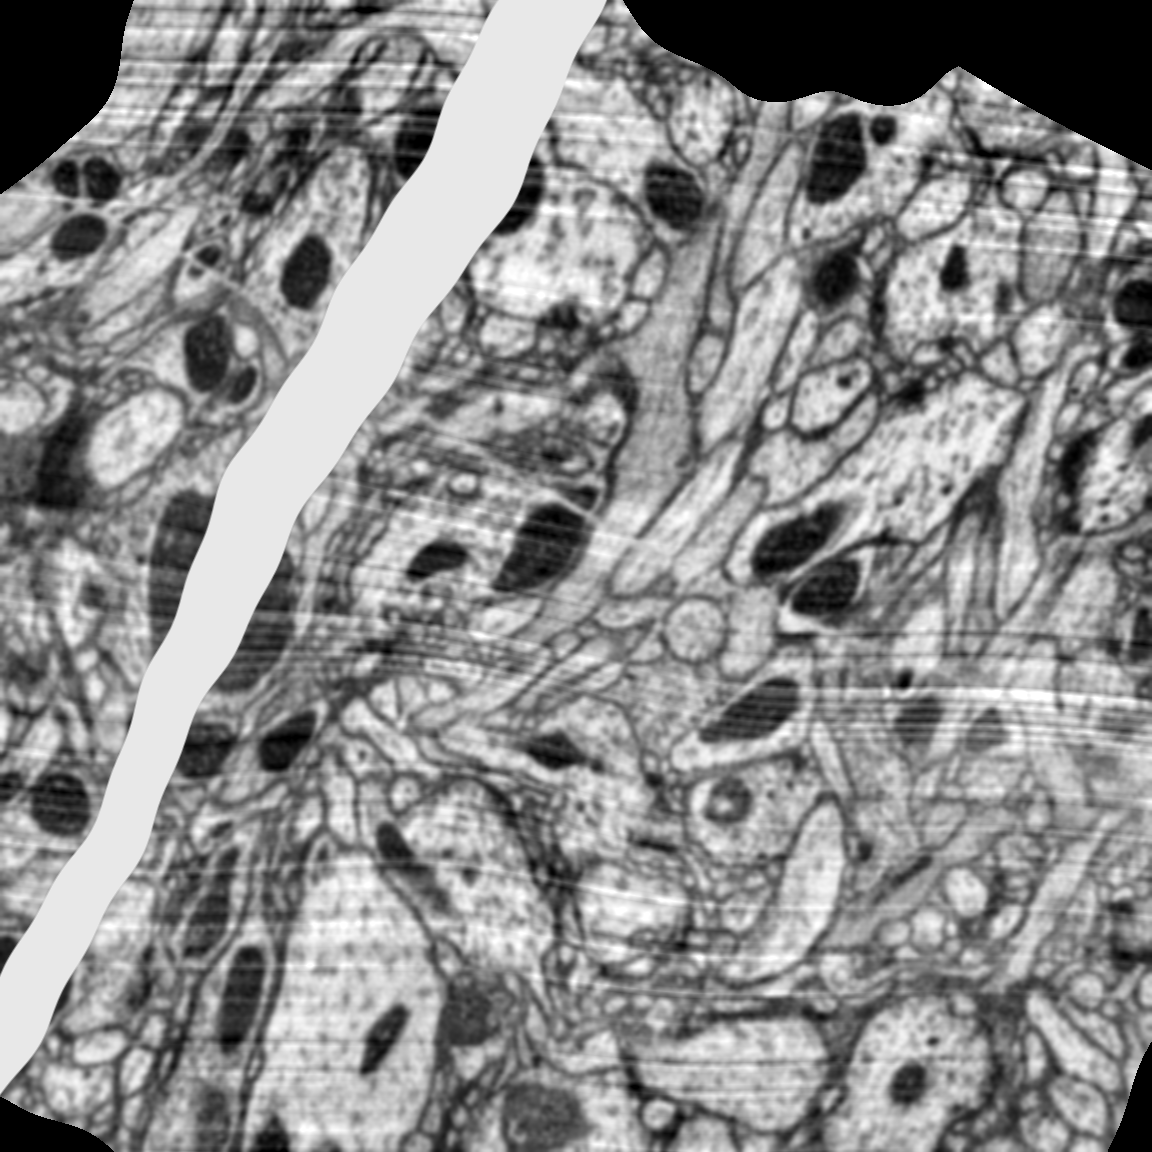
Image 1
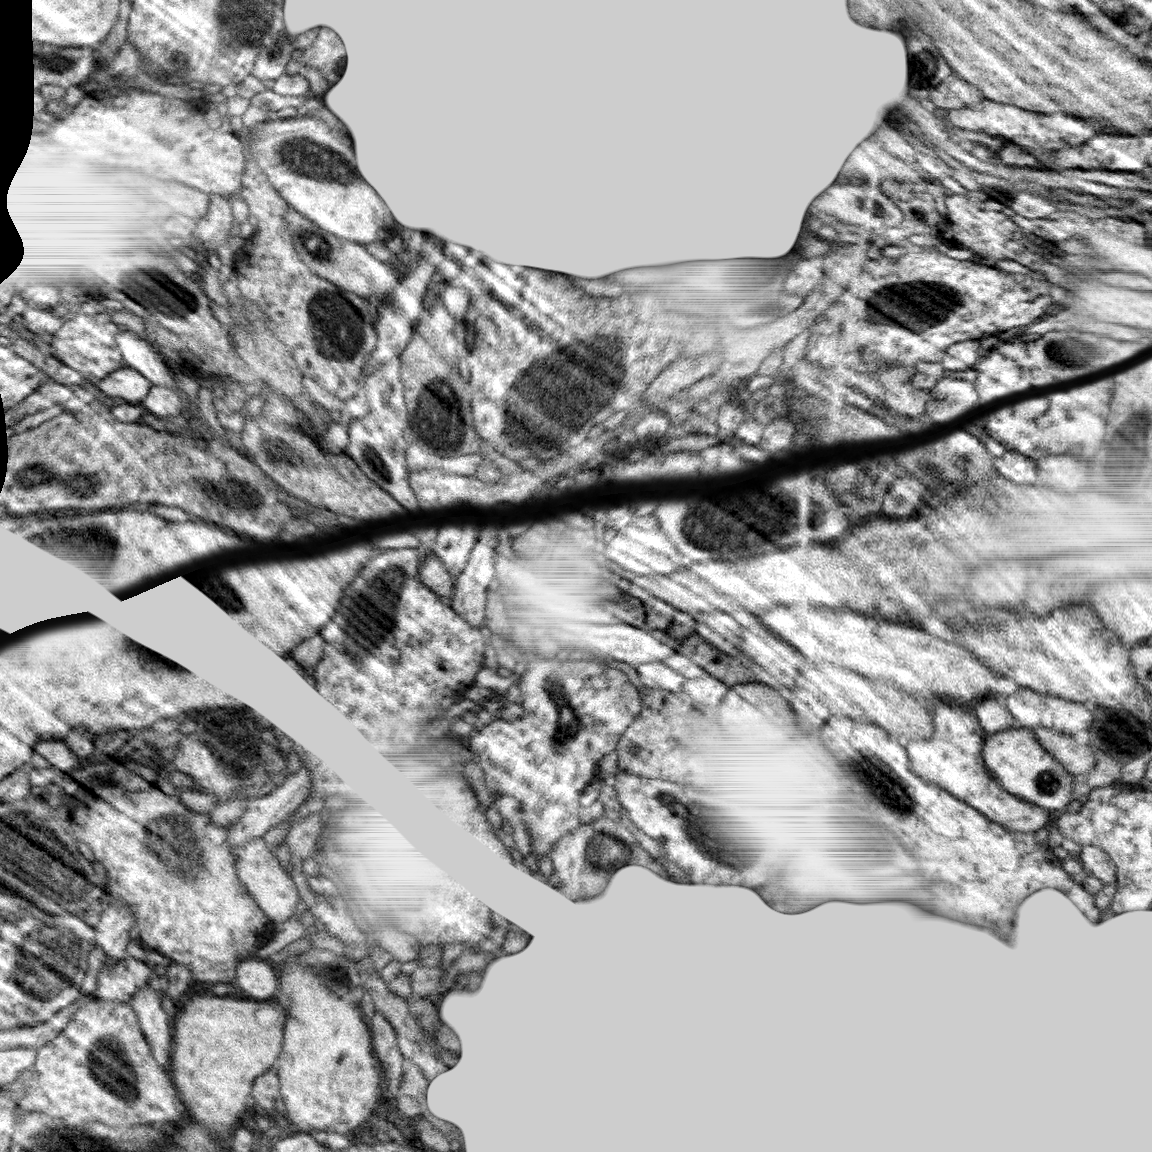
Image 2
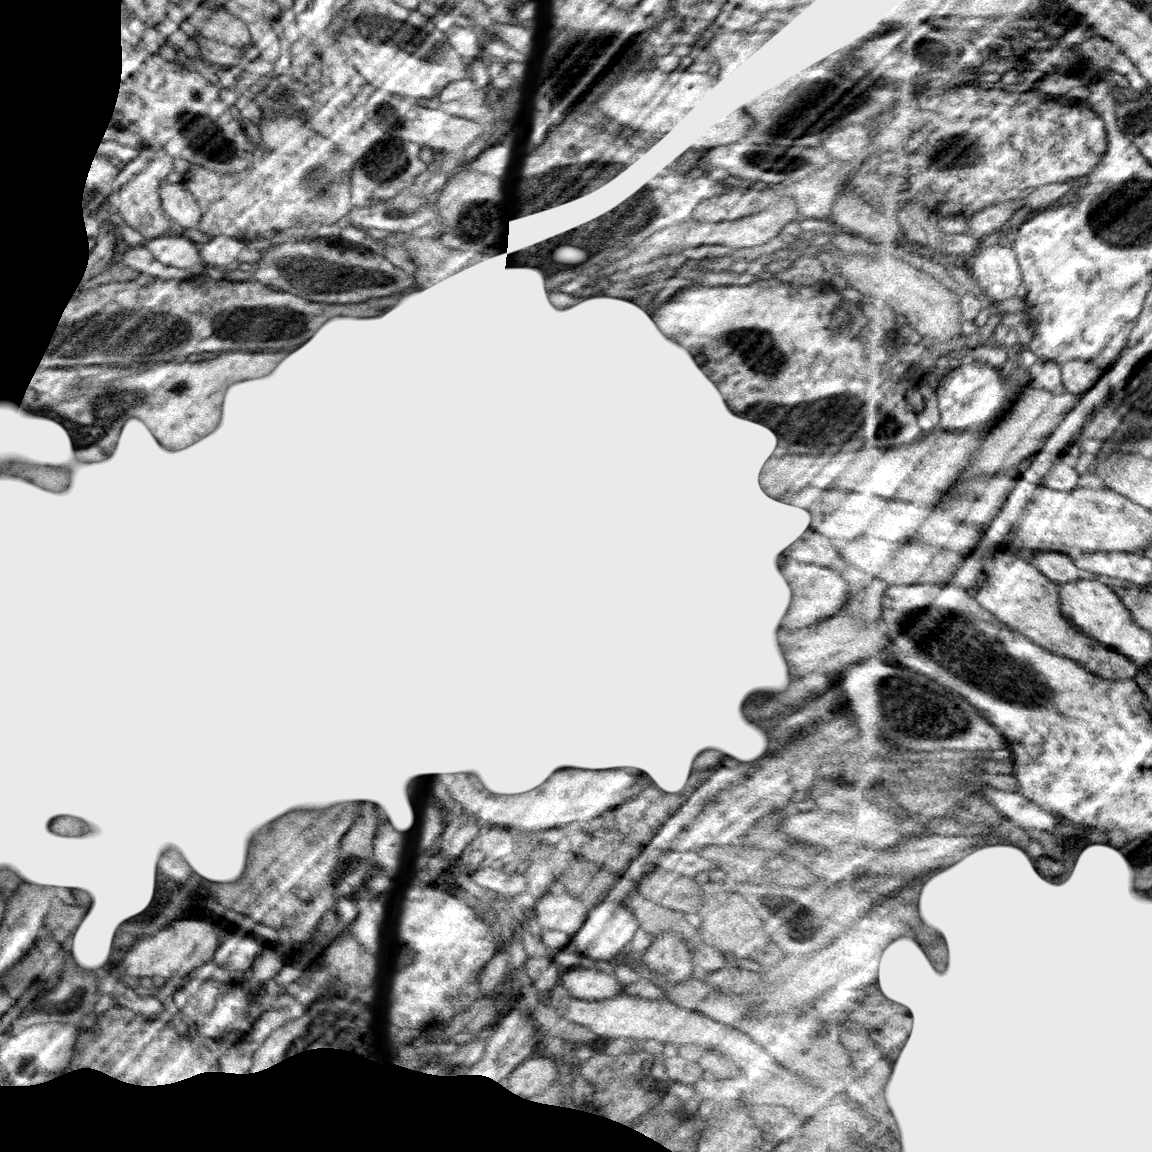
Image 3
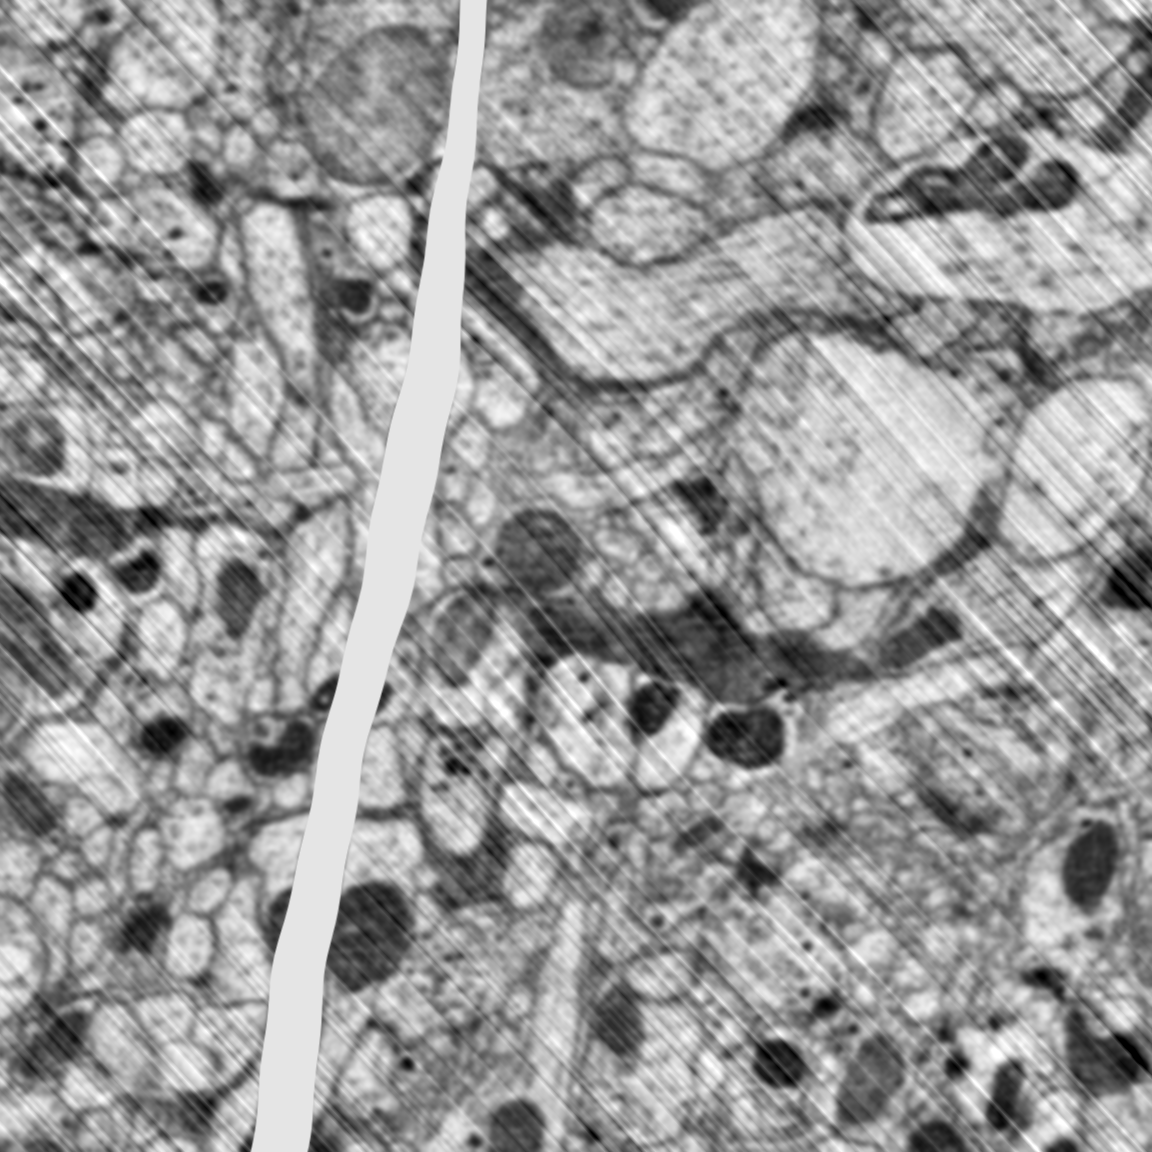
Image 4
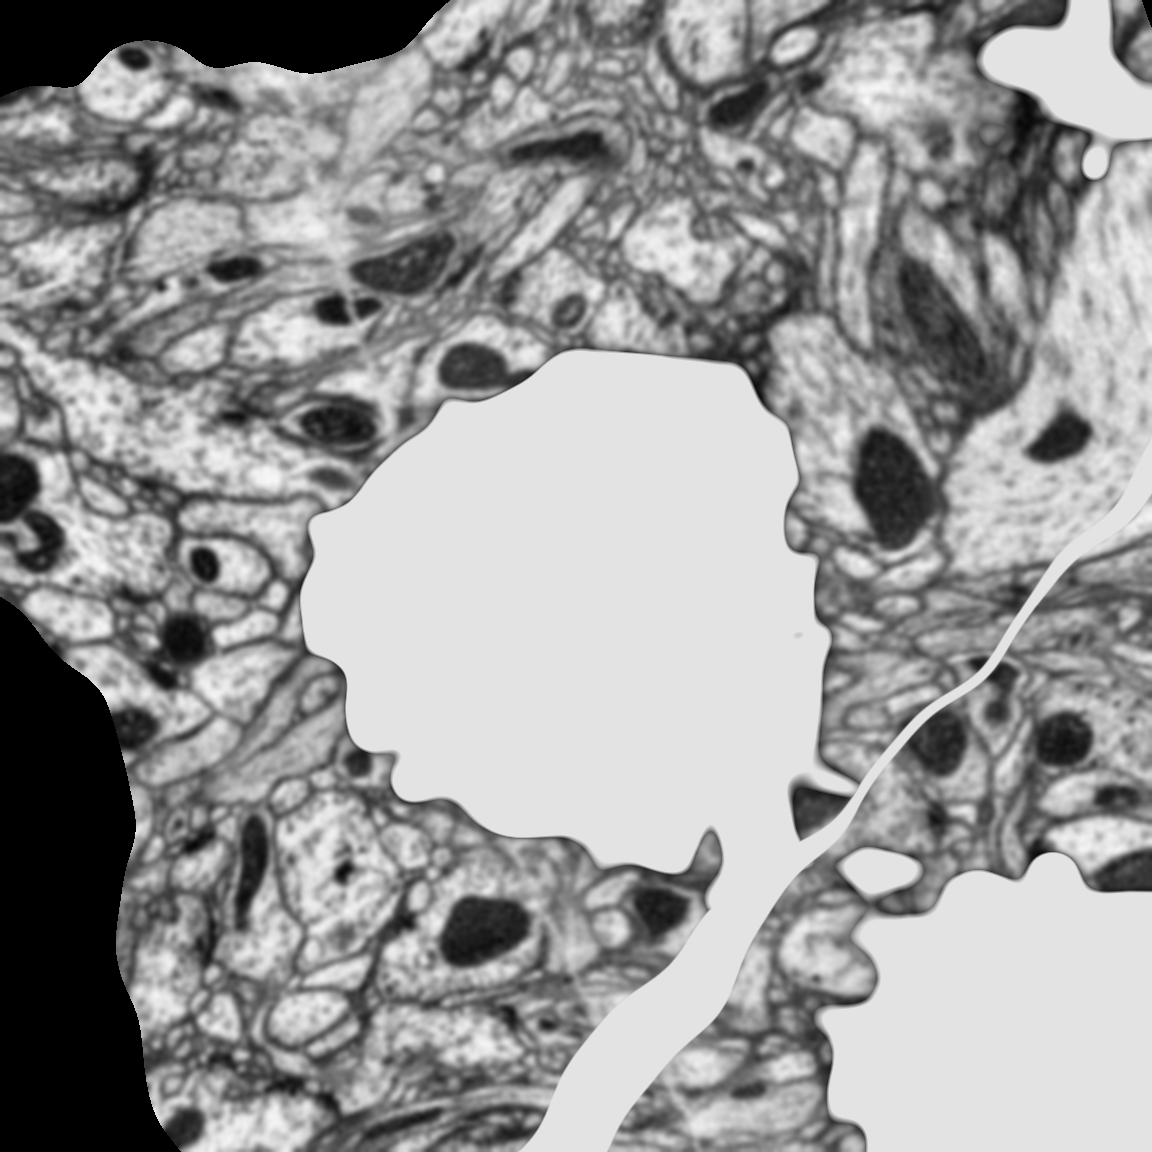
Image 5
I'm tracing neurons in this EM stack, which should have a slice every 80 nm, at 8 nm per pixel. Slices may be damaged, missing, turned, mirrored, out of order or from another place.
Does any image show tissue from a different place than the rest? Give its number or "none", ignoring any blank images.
4

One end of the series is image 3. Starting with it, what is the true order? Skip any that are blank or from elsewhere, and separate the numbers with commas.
3, 1, 2, 5

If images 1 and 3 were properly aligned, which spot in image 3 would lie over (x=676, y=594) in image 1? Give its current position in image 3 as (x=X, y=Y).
(x=836, y=557)

